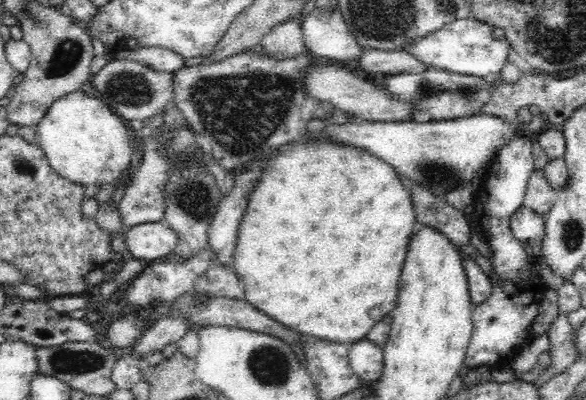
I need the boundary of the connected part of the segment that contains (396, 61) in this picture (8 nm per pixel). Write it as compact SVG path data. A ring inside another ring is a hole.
M365 48L357 60L359 70L366 71L364 75L367 79L375 79L378 74L409 73L421 74L430 66L418 61L418 58L410 52L379 50L375 48Z

